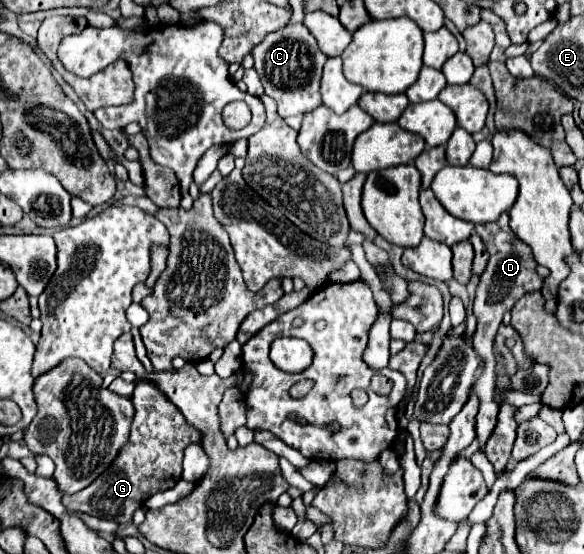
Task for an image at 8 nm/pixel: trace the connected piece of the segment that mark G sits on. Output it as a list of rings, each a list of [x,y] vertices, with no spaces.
[[[138,381],[132,395],[136,415],[132,421],[132,433],[126,447],[114,459],[114,463],[80,493],[64,493],[62,503],[70,511],[82,511],[88,515],[104,517],[116,523],[130,523],[138,507],[158,491],[166,491],[182,477],[182,455],[186,445],[200,443],[200,431],[186,423],[176,405],[172,405],[164,393],[152,383]]]

